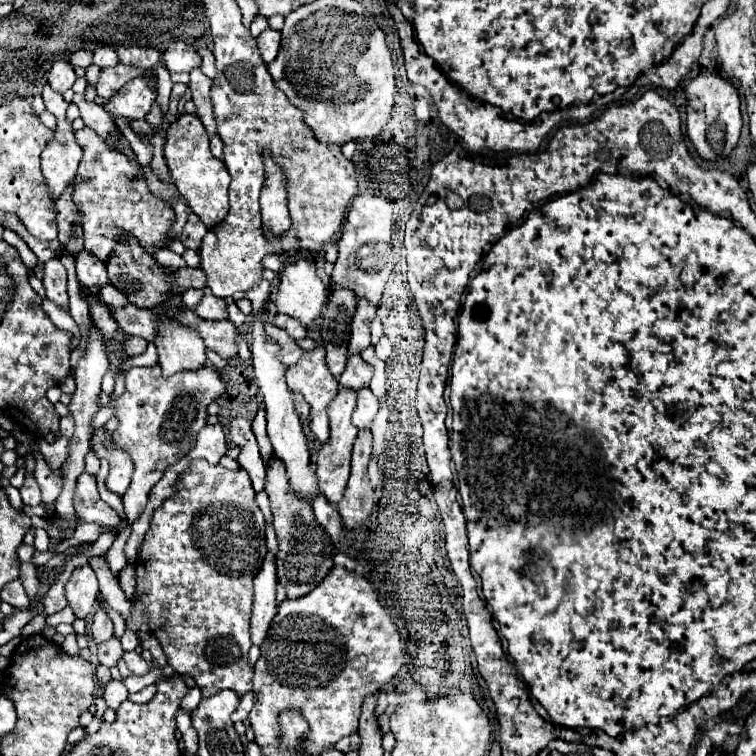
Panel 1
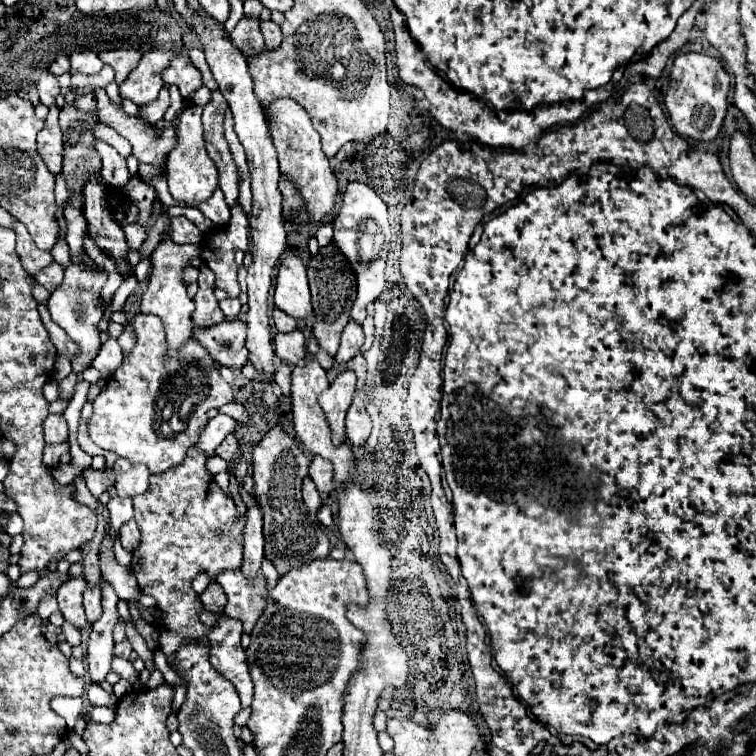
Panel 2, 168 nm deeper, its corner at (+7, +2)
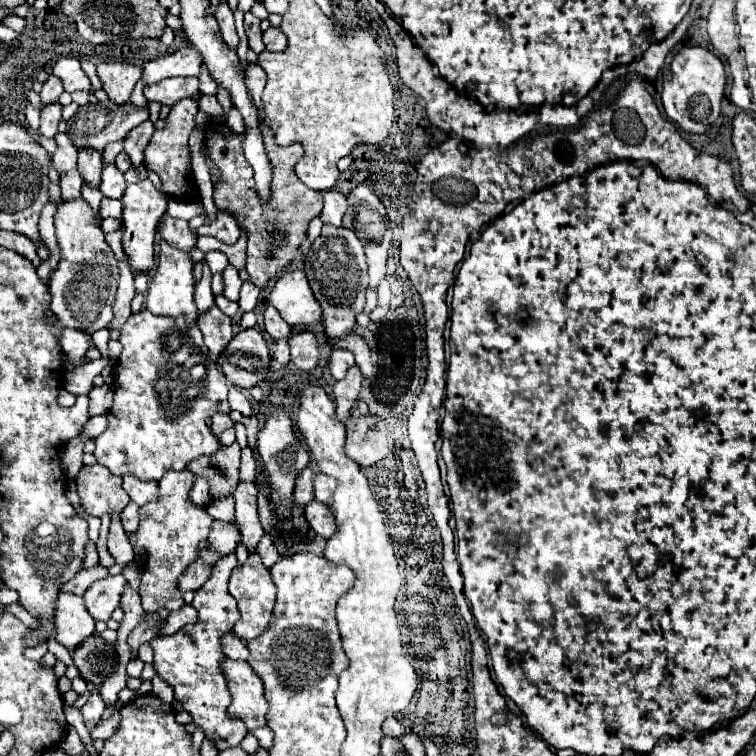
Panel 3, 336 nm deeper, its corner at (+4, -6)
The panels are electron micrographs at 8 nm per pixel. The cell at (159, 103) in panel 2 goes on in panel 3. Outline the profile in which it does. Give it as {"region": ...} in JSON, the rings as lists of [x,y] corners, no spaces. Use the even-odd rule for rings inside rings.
{"region":[[[144,121],[124,137],[124,151],[130,157],[132,167],[140,167],[144,163],[144,147],[148,145],[152,133],[154,133],[152,121]]]}

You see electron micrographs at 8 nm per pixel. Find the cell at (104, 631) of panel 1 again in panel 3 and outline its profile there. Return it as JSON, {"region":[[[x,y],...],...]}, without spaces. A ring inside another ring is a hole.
{"region":[[[110,575],[98,583],[94,583],[86,593],[84,593],[84,601],[86,601],[86,609],[90,611],[90,615],[94,619],[102,619],[108,621],[112,611],[118,607],[120,597],[124,593],[126,587],[126,579],[124,575]]]}

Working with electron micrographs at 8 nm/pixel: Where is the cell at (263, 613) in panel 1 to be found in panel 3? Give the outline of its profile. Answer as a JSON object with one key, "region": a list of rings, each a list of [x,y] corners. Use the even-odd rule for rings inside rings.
{"region":[[[240,481],[234,491],[234,503],[236,503],[234,521],[240,529],[242,543],[248,547],[248,553],[256,551],[256,545],[264,535],[264,529],[258,519],[258,511],[256,511],[256,495],[258,495],[256,483],[246,483],[246,481]]]}

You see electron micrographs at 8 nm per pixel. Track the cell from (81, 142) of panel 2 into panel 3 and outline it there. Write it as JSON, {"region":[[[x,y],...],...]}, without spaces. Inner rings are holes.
{"region":[[[98,101],[98,103],[88,103],[84,107],[78,109],[78,113],[68,121],[68,131],[66,135],[76,143],[78,149],[82,147],[94,147],[96,151],[102,153],[102,149],[112,143],[112,141],[120,141],[126,137],[126,133],[136,127],[138,123],[146,121],[150,115],[148,105],[146,107],[136,107],[134,103],[126,103],[126,105],[114,105],[110,101]]]}

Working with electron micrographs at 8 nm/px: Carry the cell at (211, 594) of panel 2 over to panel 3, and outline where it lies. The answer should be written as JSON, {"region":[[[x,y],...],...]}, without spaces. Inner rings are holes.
{"region":[[[226,555],[216,563],[212,577],[204,583],[200,591],[196,591],[192,607],[198,611],[198,621],[182,627],[174,635],[164,635],[152,639],[150,647],[154,651],[154,667],[160,679],[164,679],[172,689],[174,697],[182,703],[182,707],[192,715],[198,729],[206,733],[208,739],[216,743],[218,749],[236,747],[248,733],[246,725],[240,719],[232,719],[226,715],[226,709],[232,701],[228,691],[220,661],[224,661],[224,653],[220,641],[226,633],[232,631],[236,621],[240,619],[236,599],[228,593],[228,577],[236,567],[236,555]]]}

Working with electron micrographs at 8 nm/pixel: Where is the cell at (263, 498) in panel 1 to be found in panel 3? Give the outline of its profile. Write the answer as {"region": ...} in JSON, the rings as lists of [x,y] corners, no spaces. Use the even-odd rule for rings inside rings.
{"region":[[[248,447],[242,449],[242,467],[240,467],[240,479],[254,481],[256,479],[256,463],[252,457],[252,451]]]}

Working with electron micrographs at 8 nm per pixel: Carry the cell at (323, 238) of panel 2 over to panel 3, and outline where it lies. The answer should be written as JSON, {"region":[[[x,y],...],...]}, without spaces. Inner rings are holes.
{"region":[[[330,189],[324,191],[324,209],[320,213],[320,219],[324,223],[332,223],[332,225],[342,225],[342,215],[346,213],[346,197],[338,191],[338,189]]]}

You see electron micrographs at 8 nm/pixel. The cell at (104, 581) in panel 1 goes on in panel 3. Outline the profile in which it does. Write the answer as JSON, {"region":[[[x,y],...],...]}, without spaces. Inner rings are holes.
{"region":[[[154,677],[152,679],[152,693],[156,695],[156,697],[160,697],[164,703],[168,703],[168,705],[172,705],[174,703],[174,691],[172,691],[172,687],[166,683],[166,681],[162,681],[160,677]]]}

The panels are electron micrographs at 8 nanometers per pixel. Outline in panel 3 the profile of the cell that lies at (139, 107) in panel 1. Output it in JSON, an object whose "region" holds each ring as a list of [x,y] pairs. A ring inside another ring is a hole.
{"region":[[[182,47],[170,55],[148,61],[144,65],[142,77],[146,79],[146,83],[156,83],[156,81],[168,79],[172,75],[198,77],[202,63],[204,61],[200,59],[200,51],[196,51],[194,47]]]}

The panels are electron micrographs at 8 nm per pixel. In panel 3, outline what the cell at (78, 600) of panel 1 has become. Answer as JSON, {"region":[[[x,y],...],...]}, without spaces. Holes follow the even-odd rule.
{"region":[[[60,593],[56,599],[56,641],[72,651],[80,641],[94,633],[94,619],[84,607],[84,599],[74,593]]]}

